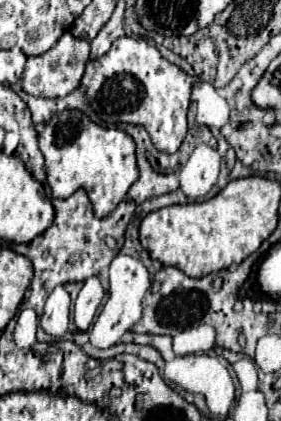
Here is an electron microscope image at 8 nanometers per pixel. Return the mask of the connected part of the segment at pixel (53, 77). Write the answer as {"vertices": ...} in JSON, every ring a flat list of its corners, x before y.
{"vertices":[[63,33,49,51,45,51,43,55,27,57,25,71,21,75,21,87,25,93,33,97,65,97,67,93,79,87,87,61,89,61,89,43,73,37,71,33]]}

